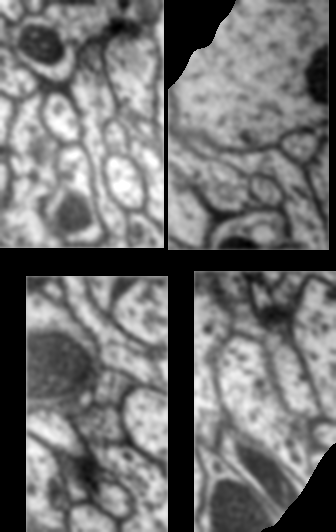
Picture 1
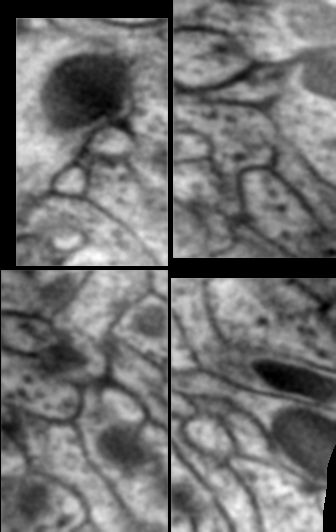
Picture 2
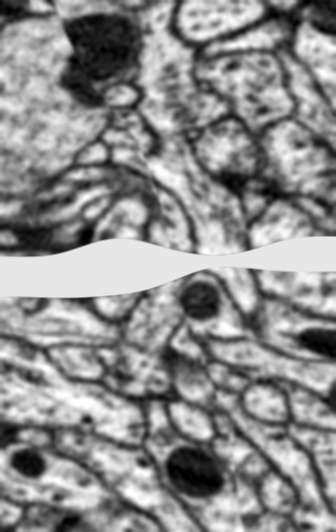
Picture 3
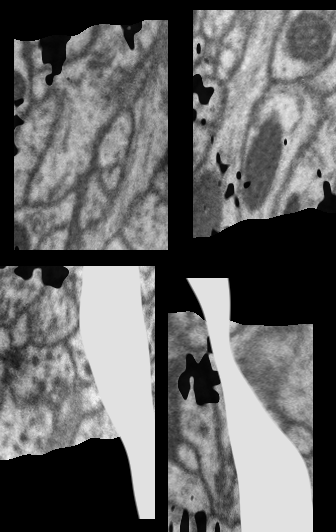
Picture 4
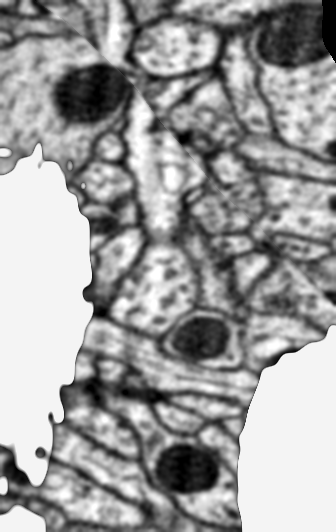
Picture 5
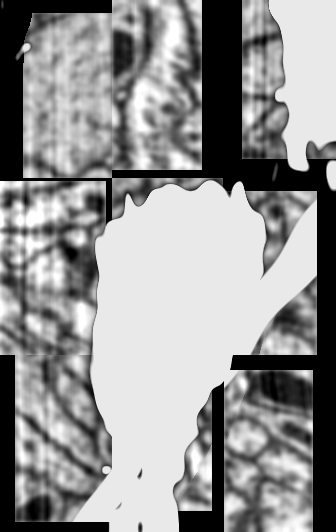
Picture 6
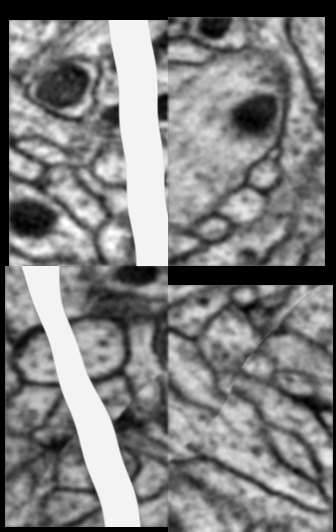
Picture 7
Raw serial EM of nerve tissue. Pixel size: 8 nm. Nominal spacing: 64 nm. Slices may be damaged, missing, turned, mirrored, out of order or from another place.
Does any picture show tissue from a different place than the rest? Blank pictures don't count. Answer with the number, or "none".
none

